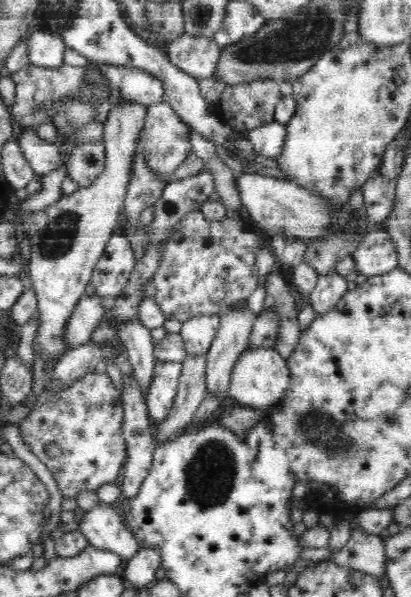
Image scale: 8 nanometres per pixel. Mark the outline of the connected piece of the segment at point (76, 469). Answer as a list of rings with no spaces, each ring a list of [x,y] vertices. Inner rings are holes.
[[[93,372],[81,376],[73,382],[65,392],[54,394],[50,386],[45,386],[29,415],[17,424],[21,429],[23,442],[29,446],[31,452],[52,472],[59,490],[65,498],[77,498],[79,492],[85,490],[97,491],[103,484],[118,484],[122,469],[127,461],[126,441],[123,436],[124,404],[115,390],[111,378],[107,375],[94,375]],[[54,442],[61,447],[62,454],[57,458],[48,457],[45,446]]]

